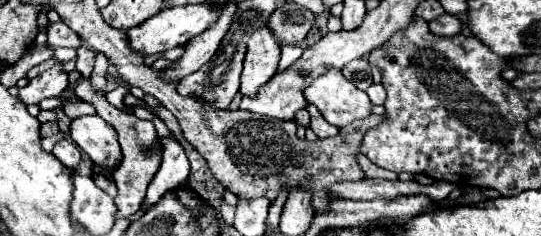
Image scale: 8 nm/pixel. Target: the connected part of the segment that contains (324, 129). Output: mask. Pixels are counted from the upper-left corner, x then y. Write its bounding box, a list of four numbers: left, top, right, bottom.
[308,105,338,139]

